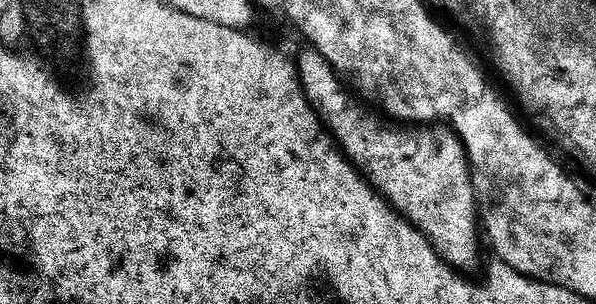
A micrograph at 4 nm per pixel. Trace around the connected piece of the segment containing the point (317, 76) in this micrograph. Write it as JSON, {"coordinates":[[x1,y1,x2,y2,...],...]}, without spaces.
{"coordinates":[[306,48,297,57,297,73,299,76,299,83,303,85,303,91,307,94,307,99,311,102,311,105,315,107,315,110,320,116,320,119,328,131,333,135,336,142,339,144,339,149,347,155,348,160,355,165,355,169,362,172,367,181,387,199,387,203,392,206,399,214,403,215,404,218,408,218,414,225,421,231,426,238,431,241,431,246,437,251,437,253,442,256,442,258,448,262,451,266,454,266,456,271,463,272,468,268,466,266,471,266,479,258,479,238,481,242,481,230,477,225,477,203,475,200,475,192,471,189,471,176,470,173,463,172,463,174,455,174,455,170,464,169,465,158,463,152,463,143,459,141,454,130,448,128,443,124,391,124,395,126,386,126,382,122,384,119,380,117,378,113,366,114,349,95,343,91,343,86,339,81,341,81,340,75,337,73,334,66,329,64,329,60,325,60,325,56,321,56,321,52,314,48]]}

